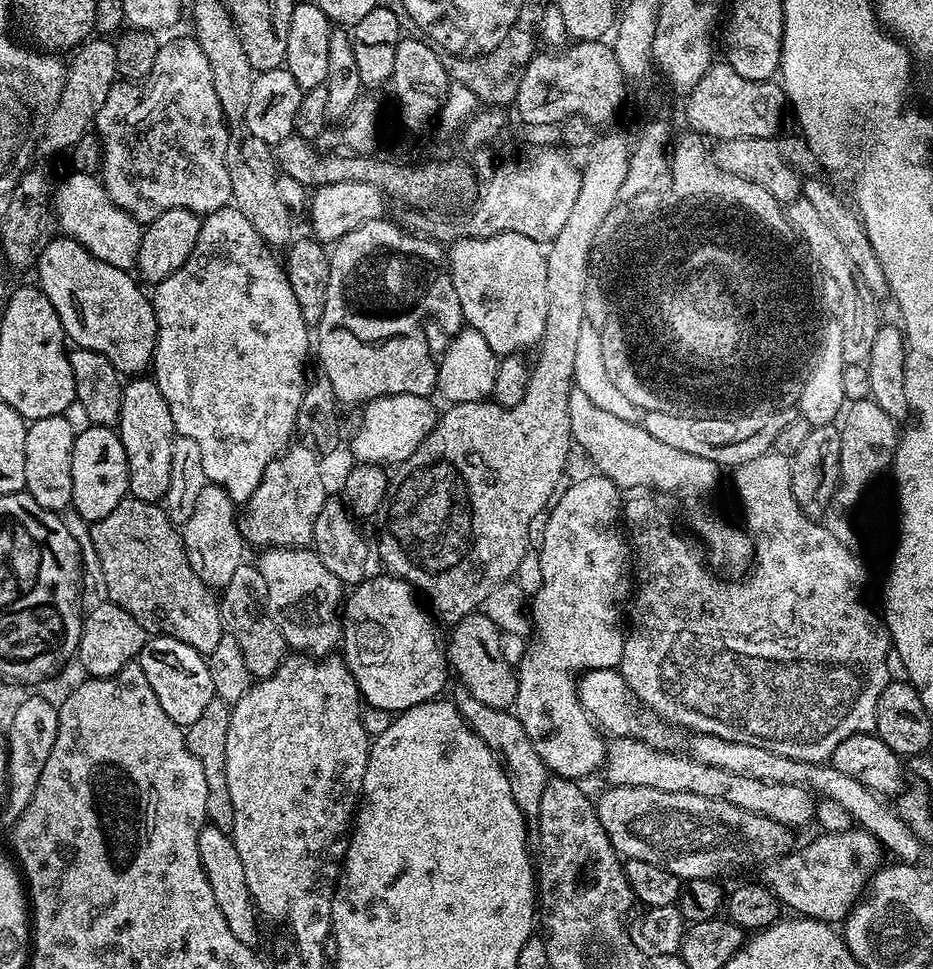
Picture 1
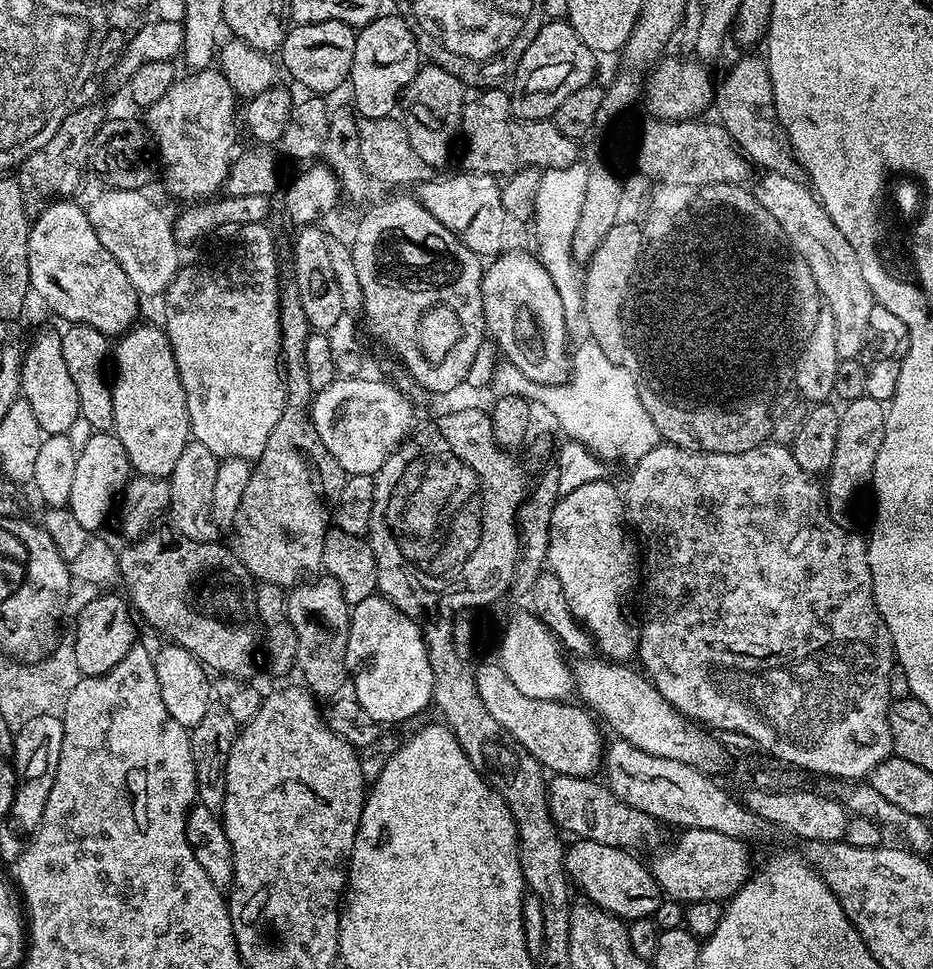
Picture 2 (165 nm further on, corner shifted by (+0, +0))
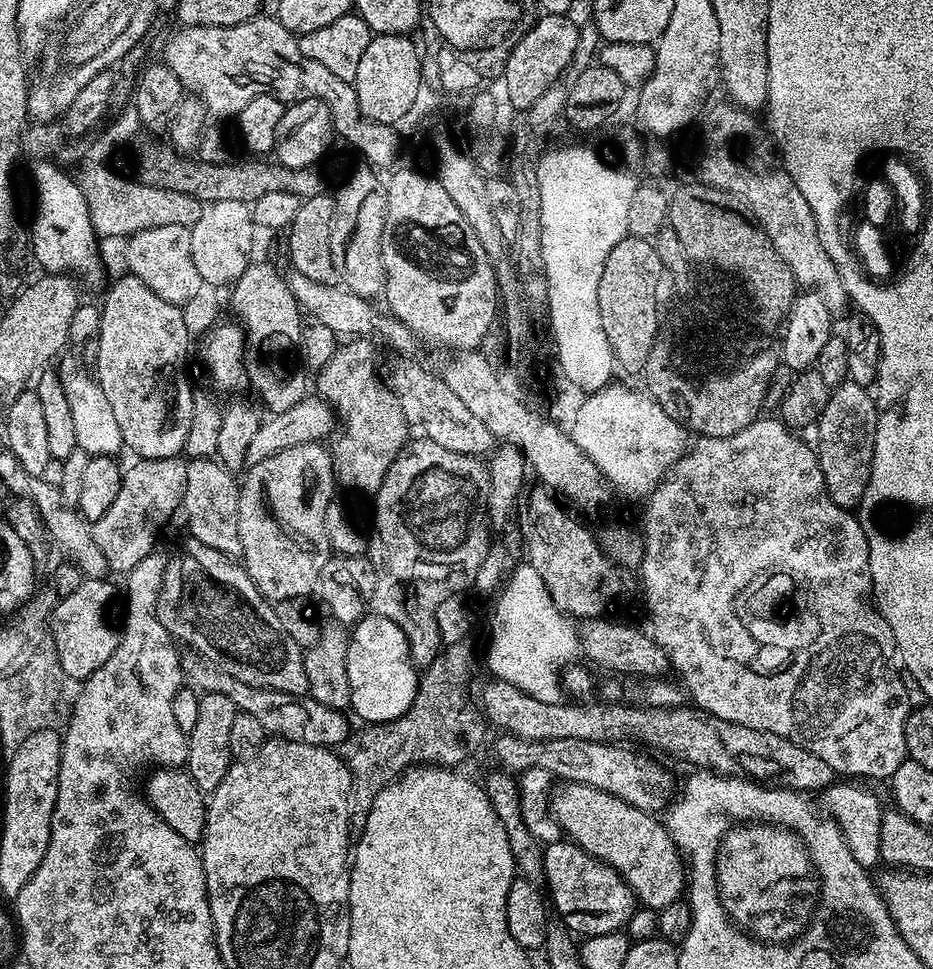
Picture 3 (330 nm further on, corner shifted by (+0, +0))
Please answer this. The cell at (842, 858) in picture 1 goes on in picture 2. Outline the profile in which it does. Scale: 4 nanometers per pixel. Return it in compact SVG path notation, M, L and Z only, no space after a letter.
M690 828L679 833L680 837L669 848L661 847L650 867L665 897L691 902L693 900L719 900L727 902L753 875L749 845L743 840L718 834L718 830Z

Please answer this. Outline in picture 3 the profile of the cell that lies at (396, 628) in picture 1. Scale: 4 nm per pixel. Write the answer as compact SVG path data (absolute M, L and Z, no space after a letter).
M367 614L351 629L346 654L346 678L350 678L351 711L357 712L368 724L381 724L398 718L410 710L418 683L418 669L412 663L412 655L406 642L406 634L390 618Z

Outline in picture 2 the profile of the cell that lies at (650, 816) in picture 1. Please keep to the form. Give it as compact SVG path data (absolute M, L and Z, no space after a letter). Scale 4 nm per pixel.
M553 775L547 781L548 809L557 828L563 830L565 833L573 832L573 837L581 840L602 842L606 846L614 846L615 848L641 850L640 848L648 848L651 844L657 843L656 845L659 845L661 843L661 841L659 842L660 831L662 831L660 821L655 820L650 814L646 814L642 810L638 810L634 806L622 802L603 783L597 782L595 784L596 782L595 779L585 778L583 776L558 775Z

